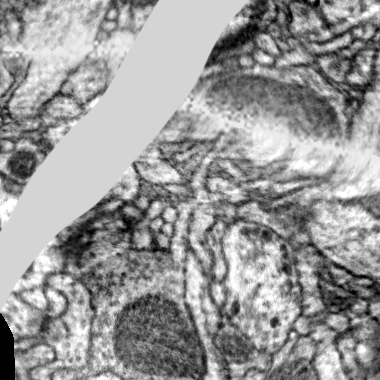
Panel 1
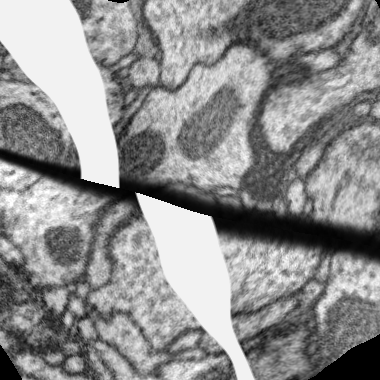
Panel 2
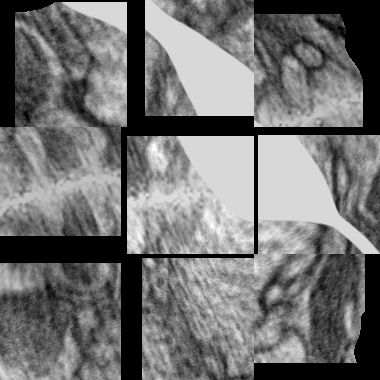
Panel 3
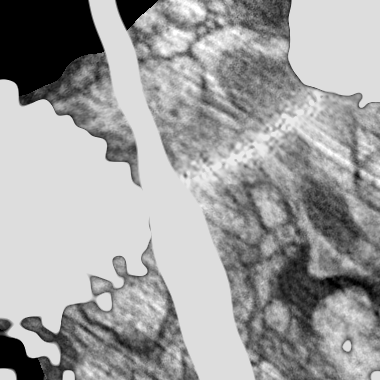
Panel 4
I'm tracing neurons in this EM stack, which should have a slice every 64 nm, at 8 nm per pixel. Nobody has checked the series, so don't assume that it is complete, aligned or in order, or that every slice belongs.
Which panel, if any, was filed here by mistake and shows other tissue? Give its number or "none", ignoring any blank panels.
1

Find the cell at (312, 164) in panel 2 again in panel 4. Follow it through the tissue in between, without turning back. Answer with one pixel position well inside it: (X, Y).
(300, 355)

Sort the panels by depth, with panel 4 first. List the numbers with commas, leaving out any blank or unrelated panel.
4, 3, 2

